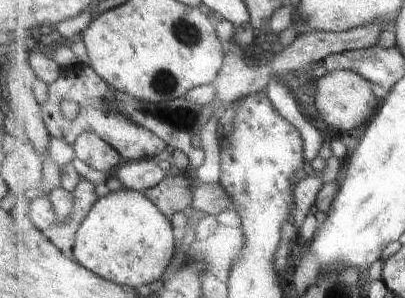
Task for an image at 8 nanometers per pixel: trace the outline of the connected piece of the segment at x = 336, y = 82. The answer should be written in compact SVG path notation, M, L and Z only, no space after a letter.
M340 69L329 72L317 79L316 112L322 116L322 119L330 127L336 127L342 132L356 129L356 127L364 125L367 121L371 121L381 108L382 101L372 91L372 84L374 84L372 81L368 81L364 75L360 75L356 71Z

